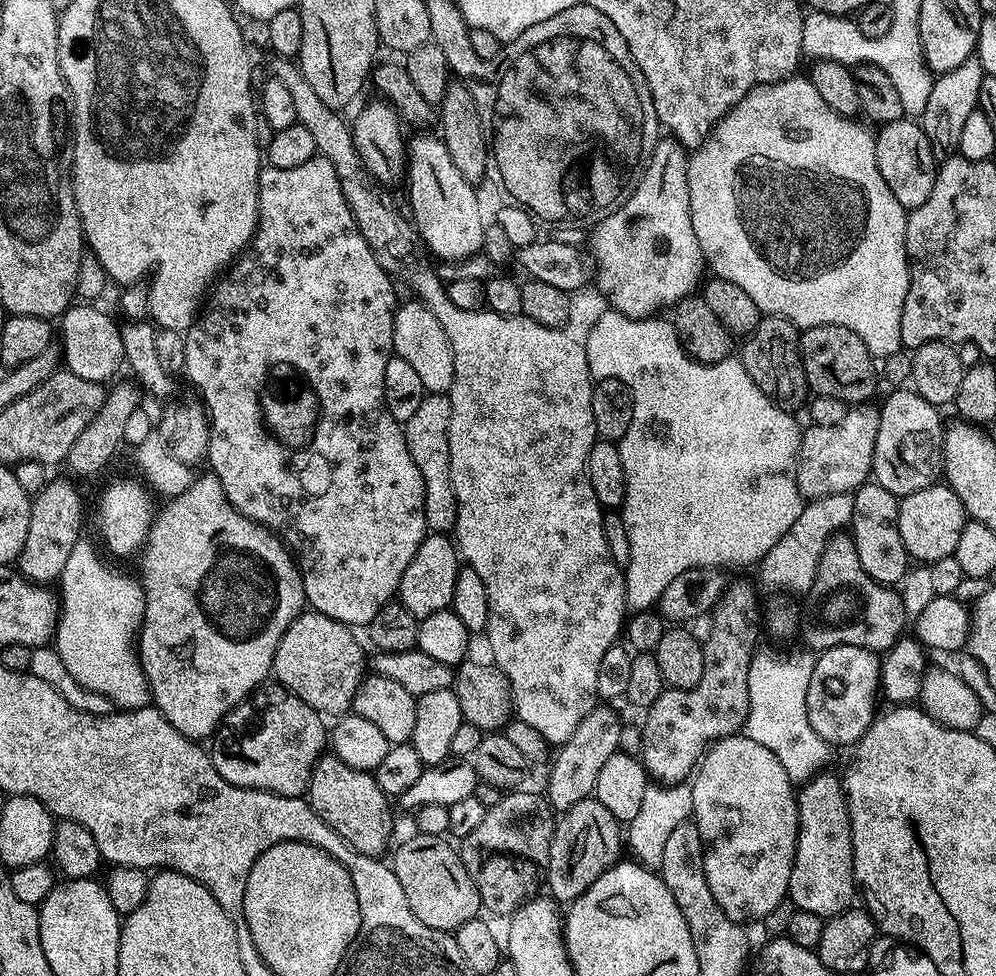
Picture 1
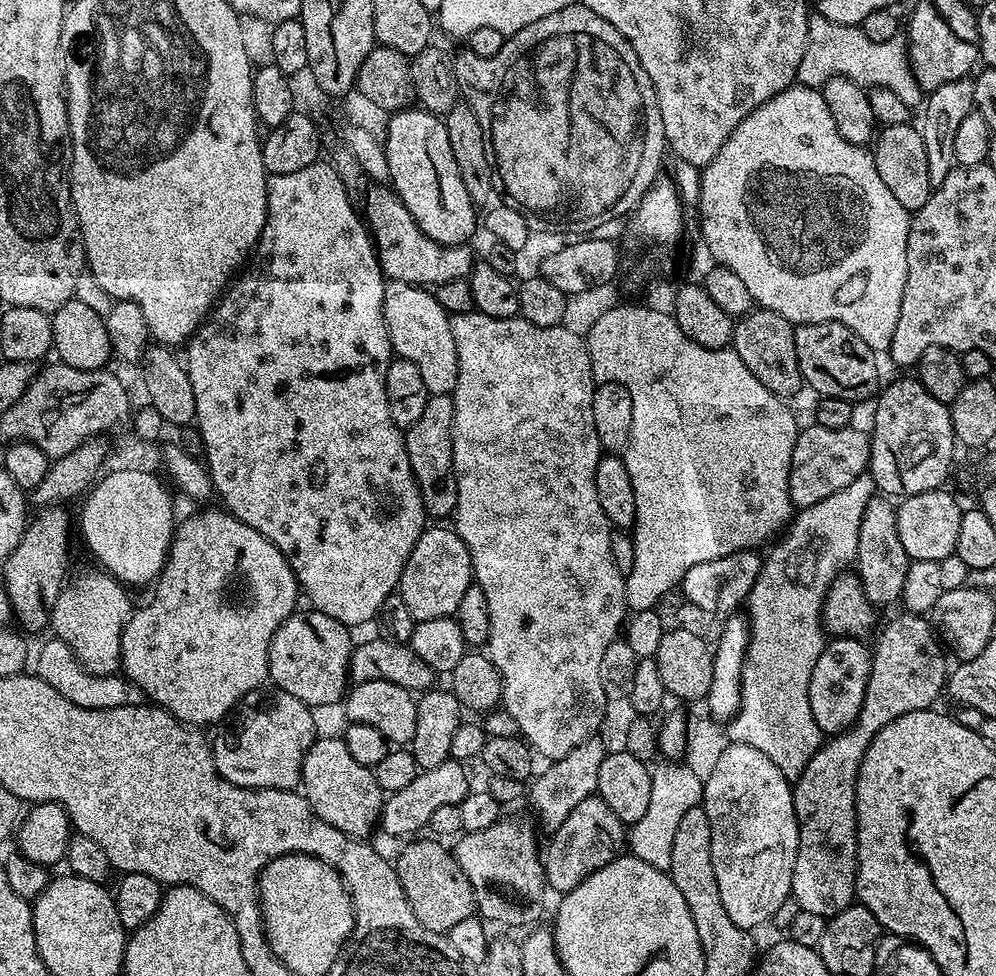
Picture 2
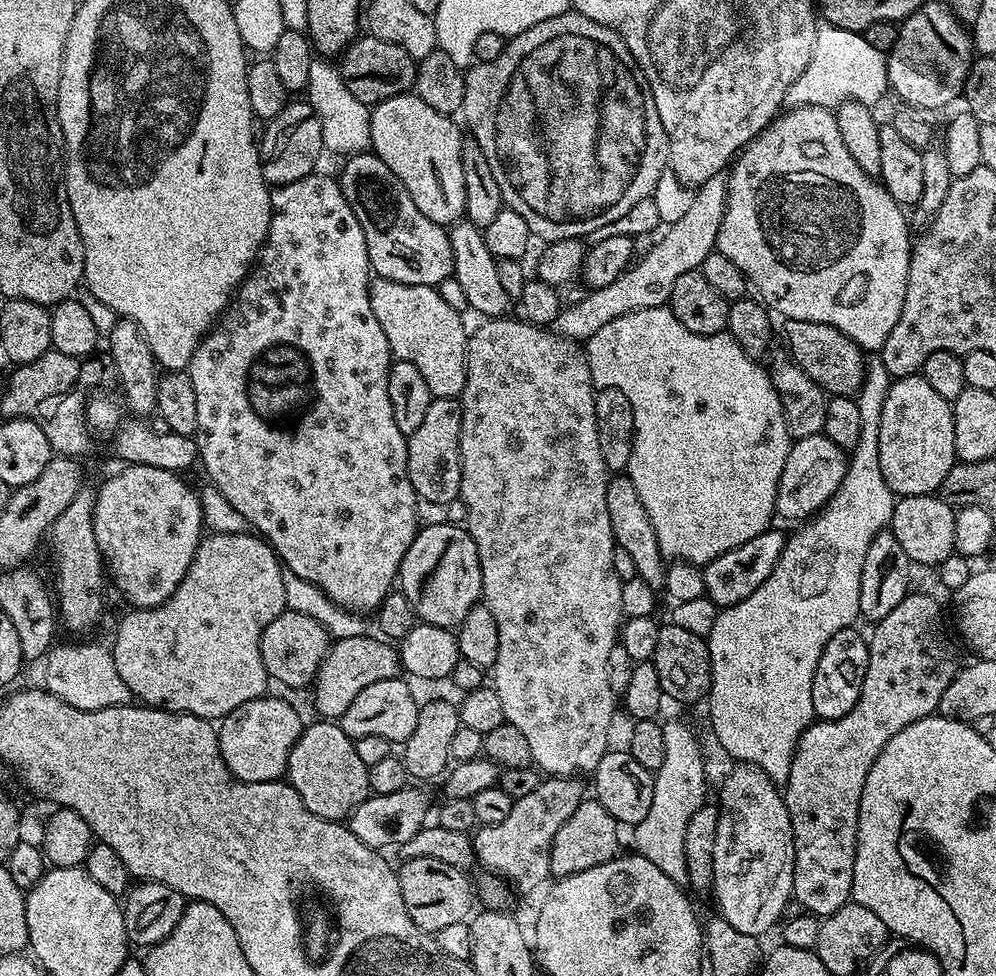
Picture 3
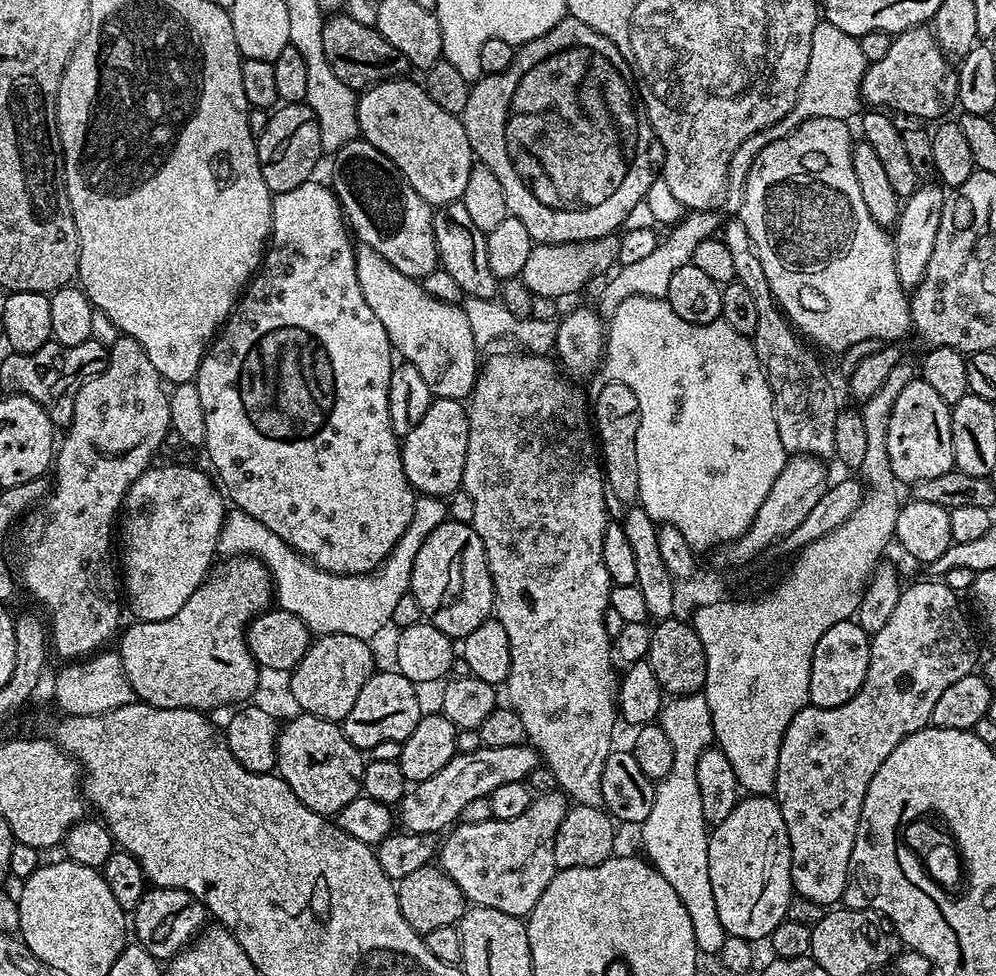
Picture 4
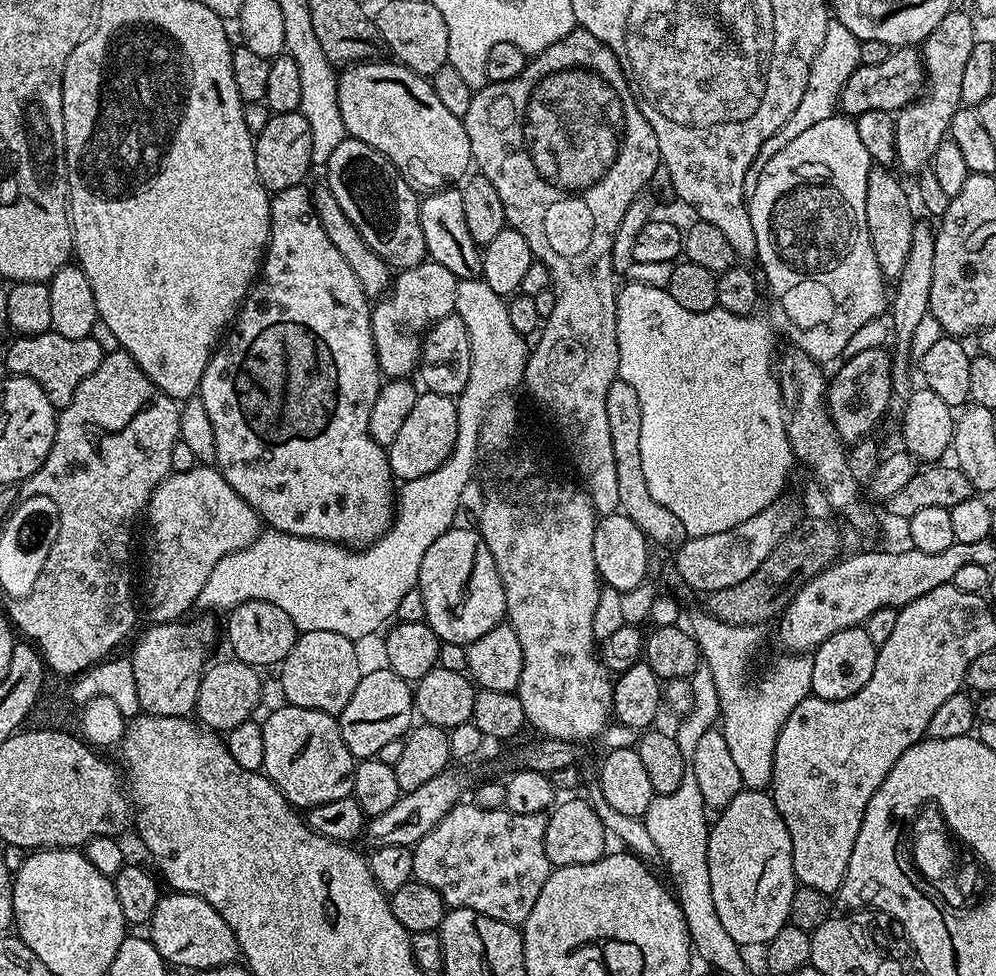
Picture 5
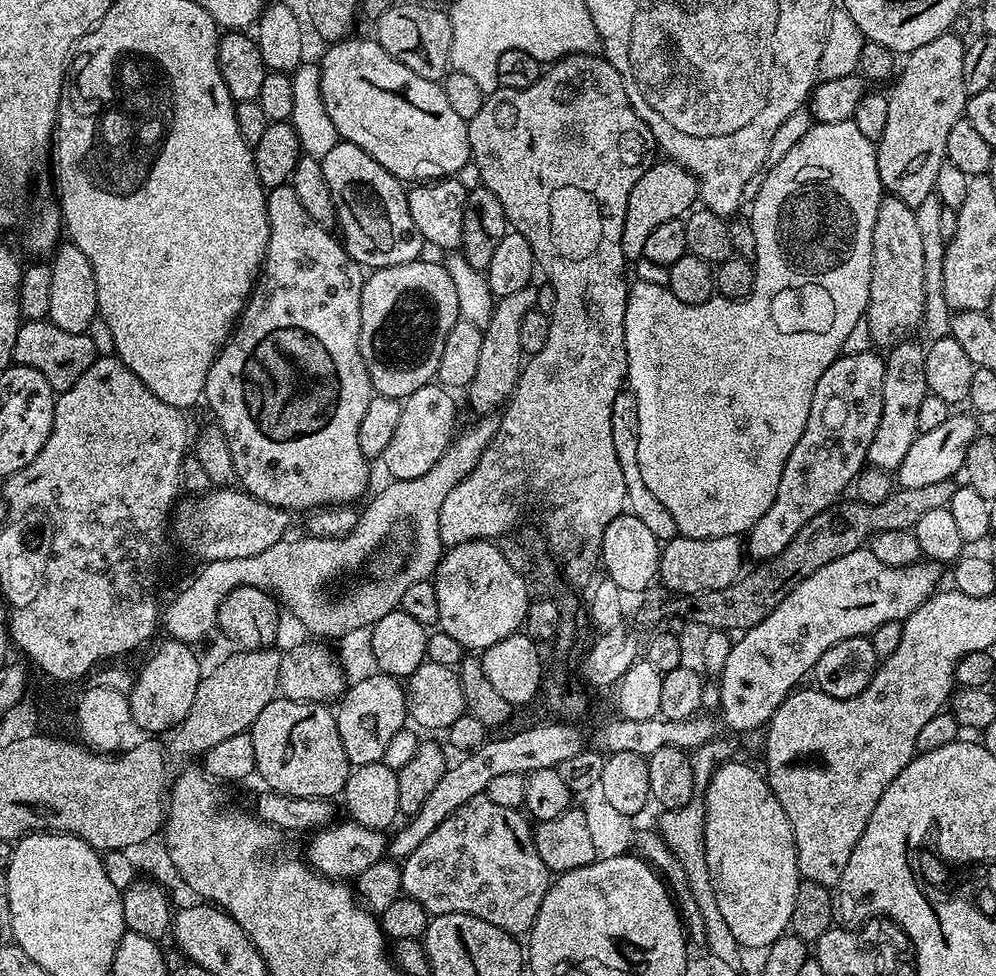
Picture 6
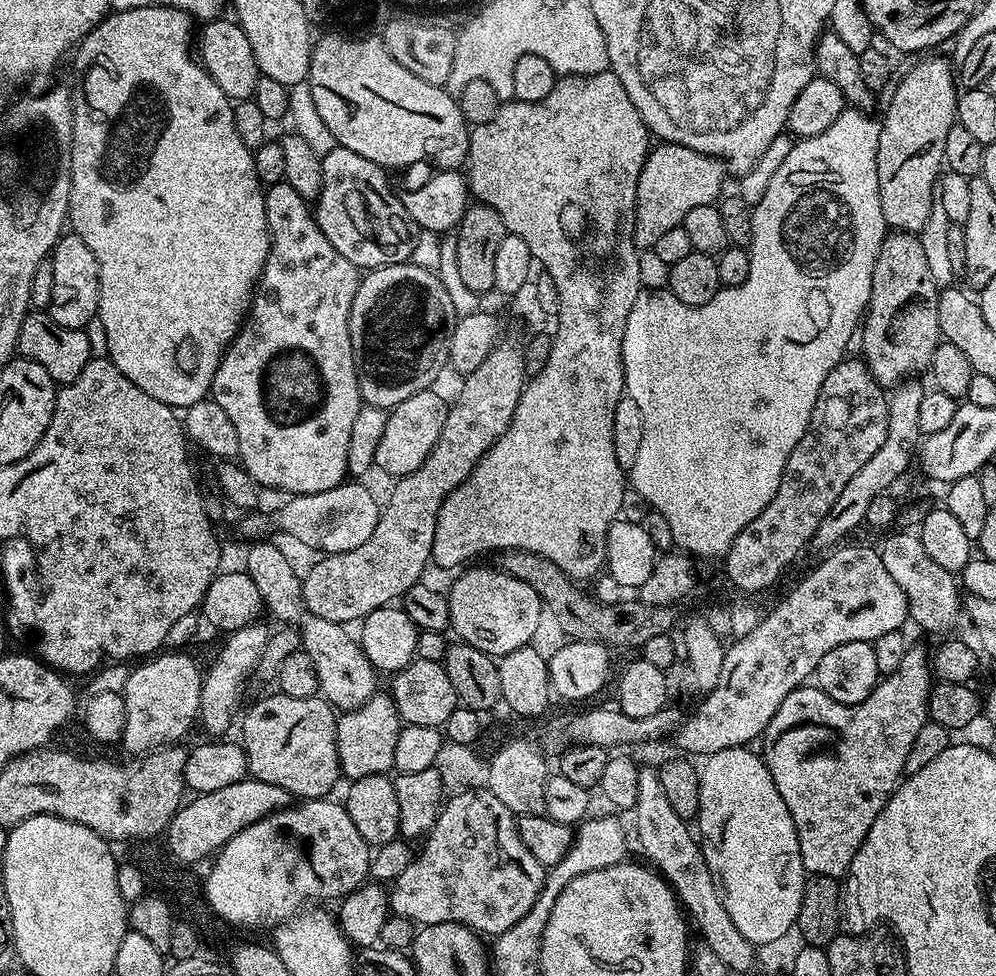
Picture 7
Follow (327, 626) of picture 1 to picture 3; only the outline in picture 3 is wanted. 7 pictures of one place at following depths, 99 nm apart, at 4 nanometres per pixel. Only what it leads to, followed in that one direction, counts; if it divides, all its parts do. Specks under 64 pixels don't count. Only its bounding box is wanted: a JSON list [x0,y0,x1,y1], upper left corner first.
[260,610,330,689]

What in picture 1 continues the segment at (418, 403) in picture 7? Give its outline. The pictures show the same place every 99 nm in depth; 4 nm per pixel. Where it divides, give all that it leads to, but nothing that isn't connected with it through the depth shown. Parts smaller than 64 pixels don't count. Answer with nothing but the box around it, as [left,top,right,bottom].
[403,394,458,534]

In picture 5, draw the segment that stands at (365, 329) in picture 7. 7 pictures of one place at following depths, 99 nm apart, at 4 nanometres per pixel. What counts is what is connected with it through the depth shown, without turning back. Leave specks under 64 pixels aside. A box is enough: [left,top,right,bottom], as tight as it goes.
[372,259,458,378]

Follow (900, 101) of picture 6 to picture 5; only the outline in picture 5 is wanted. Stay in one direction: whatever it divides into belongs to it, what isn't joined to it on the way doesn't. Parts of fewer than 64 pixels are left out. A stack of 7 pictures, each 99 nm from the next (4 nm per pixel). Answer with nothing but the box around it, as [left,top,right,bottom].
[895,10,978,174]

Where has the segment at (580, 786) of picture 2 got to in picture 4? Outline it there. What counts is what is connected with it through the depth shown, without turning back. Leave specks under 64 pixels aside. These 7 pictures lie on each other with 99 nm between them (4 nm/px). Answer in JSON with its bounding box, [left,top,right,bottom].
[438,790,569,917]

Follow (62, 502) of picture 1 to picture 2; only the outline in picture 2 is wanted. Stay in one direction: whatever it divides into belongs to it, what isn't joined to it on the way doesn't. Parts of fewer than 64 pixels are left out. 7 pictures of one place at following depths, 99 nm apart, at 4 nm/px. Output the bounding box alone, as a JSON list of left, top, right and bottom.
[2,506,74,633]

